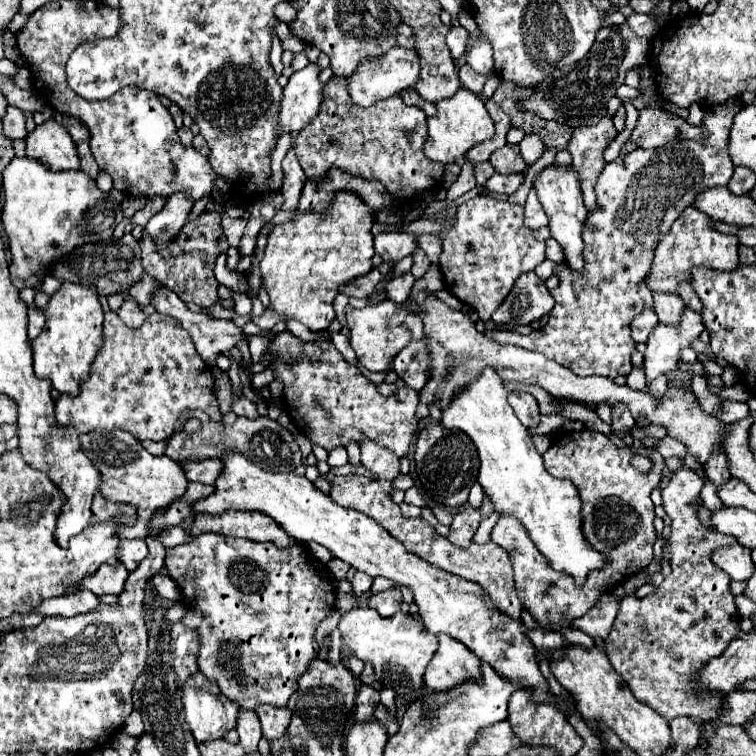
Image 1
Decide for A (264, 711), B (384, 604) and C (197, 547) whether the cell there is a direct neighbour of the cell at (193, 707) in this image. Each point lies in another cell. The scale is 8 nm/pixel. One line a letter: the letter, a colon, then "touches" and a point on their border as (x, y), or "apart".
A: apart
B: apart
C: touches (219, 688)

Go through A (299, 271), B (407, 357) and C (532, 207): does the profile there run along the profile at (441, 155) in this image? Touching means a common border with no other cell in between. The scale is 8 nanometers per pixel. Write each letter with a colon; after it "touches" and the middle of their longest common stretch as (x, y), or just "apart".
A: apart
B: apart
C: apart

